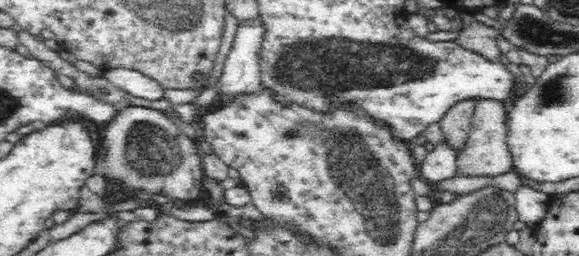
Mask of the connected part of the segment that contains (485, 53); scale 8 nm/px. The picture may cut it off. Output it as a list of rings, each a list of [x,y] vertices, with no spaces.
[[[474,21],[470,26],[463,27],[459,36],[452,42],[484,57],[492,64],[503,64],[502,50],[498,48],[498,40],[496,40],[499,35],[501,32],[496,28]]]

